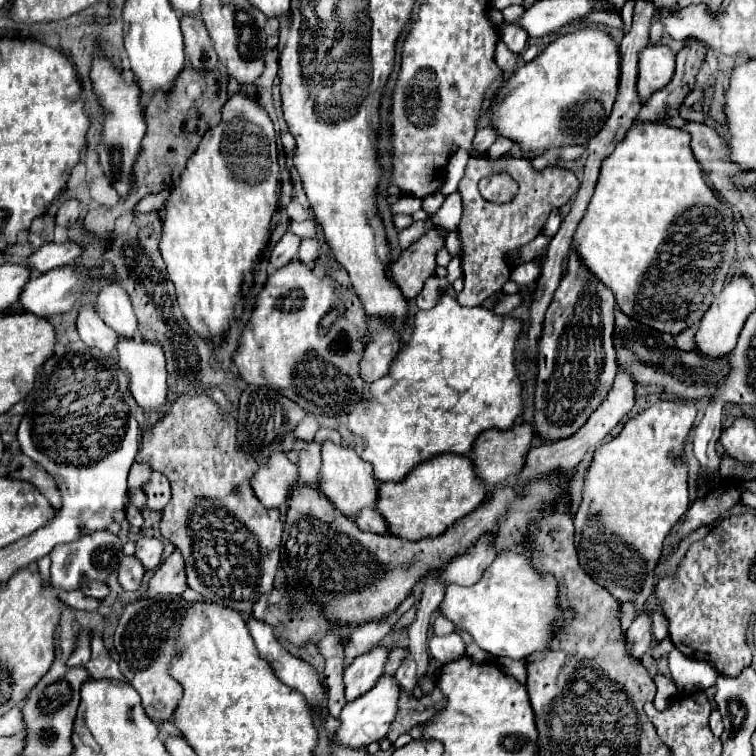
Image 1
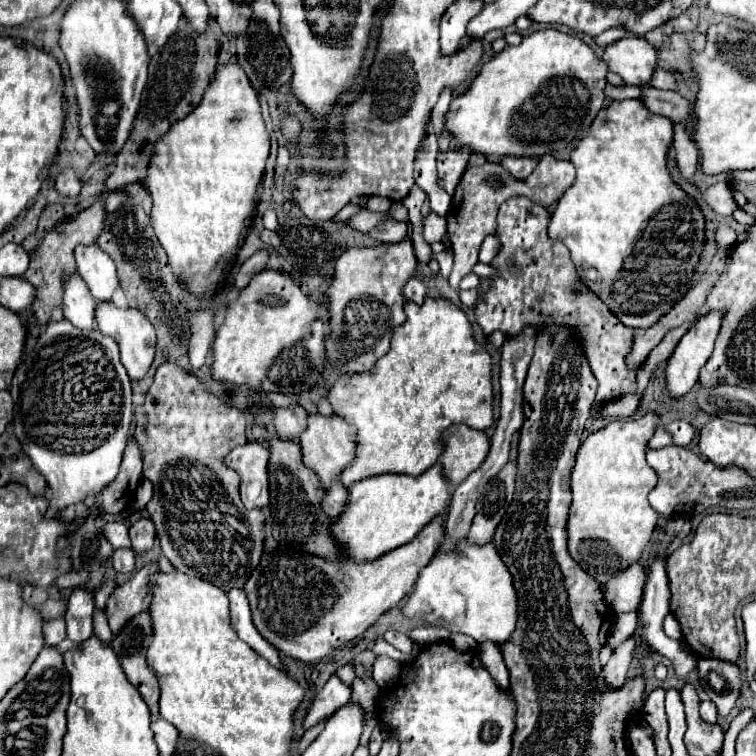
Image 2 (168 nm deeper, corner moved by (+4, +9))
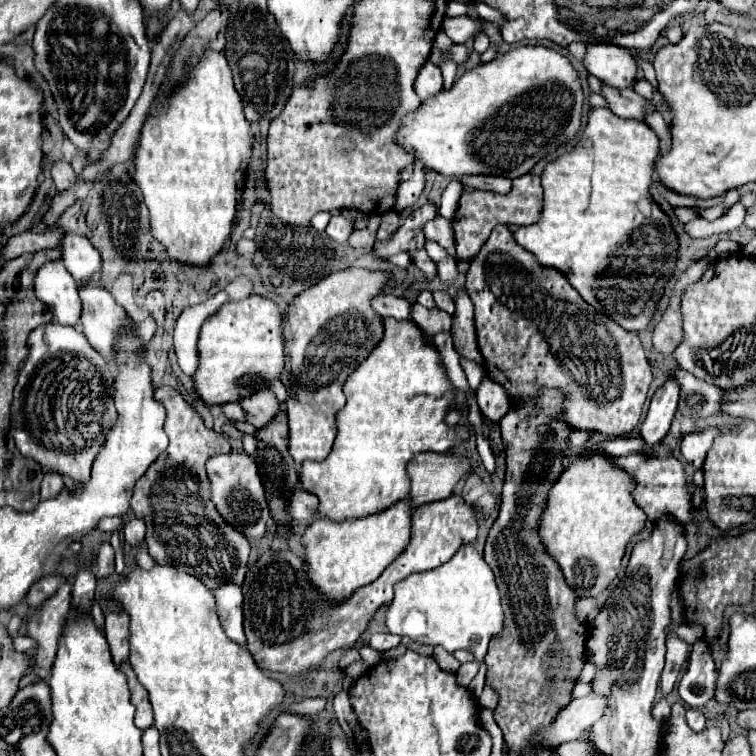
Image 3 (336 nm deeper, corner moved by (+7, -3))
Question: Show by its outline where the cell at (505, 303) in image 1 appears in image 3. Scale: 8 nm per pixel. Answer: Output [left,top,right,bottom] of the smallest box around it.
[410,304,450,336]

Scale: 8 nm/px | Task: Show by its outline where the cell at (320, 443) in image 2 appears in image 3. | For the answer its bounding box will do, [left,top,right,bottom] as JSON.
[286,268,388,464]

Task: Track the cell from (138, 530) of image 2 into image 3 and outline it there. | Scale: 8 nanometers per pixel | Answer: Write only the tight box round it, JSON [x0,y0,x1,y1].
[124,516,146,546]

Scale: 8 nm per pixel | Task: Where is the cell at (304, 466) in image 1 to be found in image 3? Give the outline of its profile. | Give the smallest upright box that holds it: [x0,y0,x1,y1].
[240,388,280,428]

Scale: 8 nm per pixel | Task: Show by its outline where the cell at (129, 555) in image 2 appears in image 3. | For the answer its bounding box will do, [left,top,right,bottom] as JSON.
[96,542,114,578]

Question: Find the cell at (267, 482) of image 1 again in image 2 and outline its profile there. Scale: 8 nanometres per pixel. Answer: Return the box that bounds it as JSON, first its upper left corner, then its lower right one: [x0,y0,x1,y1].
[225,442,269,508]

